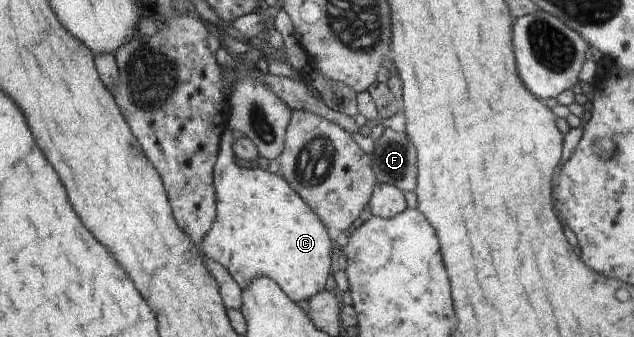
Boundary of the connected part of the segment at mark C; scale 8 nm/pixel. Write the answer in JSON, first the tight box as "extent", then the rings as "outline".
{"extent":[200,127,334,303],"outline":[[[228,127],[225,128],[218,145],[218,156],[213,170],[216,218],[200,243],[201,254],[220,263],[241,289],[247,287],[253,278],[265,276],[272,279],[295,303],[309,301],[314,295],[325,291],[325,282],[329,279],[331,269],[331,251],[334,247],[331,240],[334,234],[279,173],[237,166],[231,132]]]}

